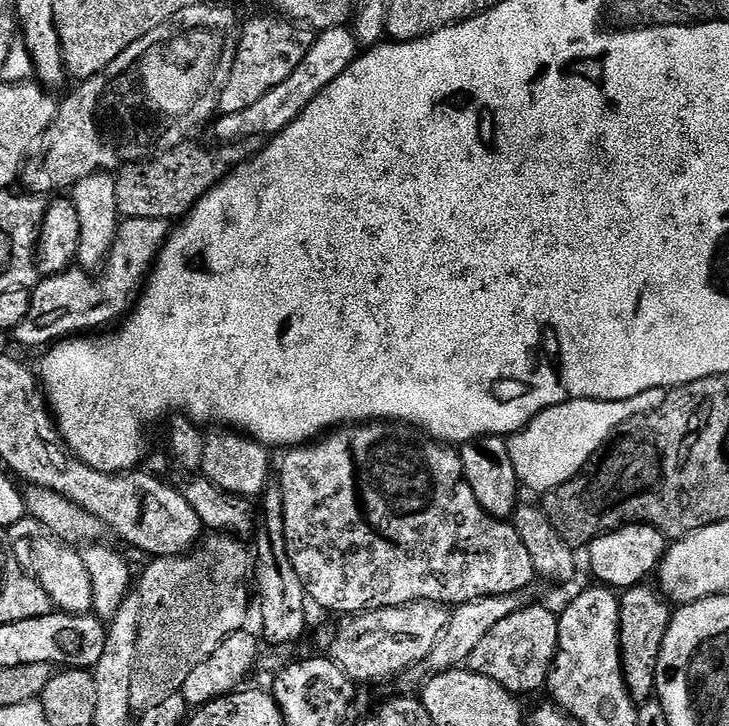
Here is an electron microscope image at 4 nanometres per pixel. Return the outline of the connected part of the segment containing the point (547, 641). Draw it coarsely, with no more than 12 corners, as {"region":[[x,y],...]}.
{"region":[[540,602],[490,626],[467,671],[513,694],[541,691],[559,615]]}

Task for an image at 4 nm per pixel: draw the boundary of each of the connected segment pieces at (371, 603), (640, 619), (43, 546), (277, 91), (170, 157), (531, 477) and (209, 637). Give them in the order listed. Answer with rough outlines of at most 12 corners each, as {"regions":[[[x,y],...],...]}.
{"regions":[[[365,422],[287,449],[309,601],[459,606],[537,579],[459,451]],[[647,583],[620,602],[620,657],[637,706],[656,696],[669,601]],[[19,520],[27,567],[61,612],[93,611],[90,570],[69,541]],[[351,27],[323,29],[298,70],[221,115],[234,142],[277,136],[356,61]],[[179,144],[117,171],[123,219],[181,219],[226,174]],[[665,389],[571,400],[507,437],[521,485],[570,482]],[[208,534],[138,576],[133,709],[248,620],[254,552]]]}

